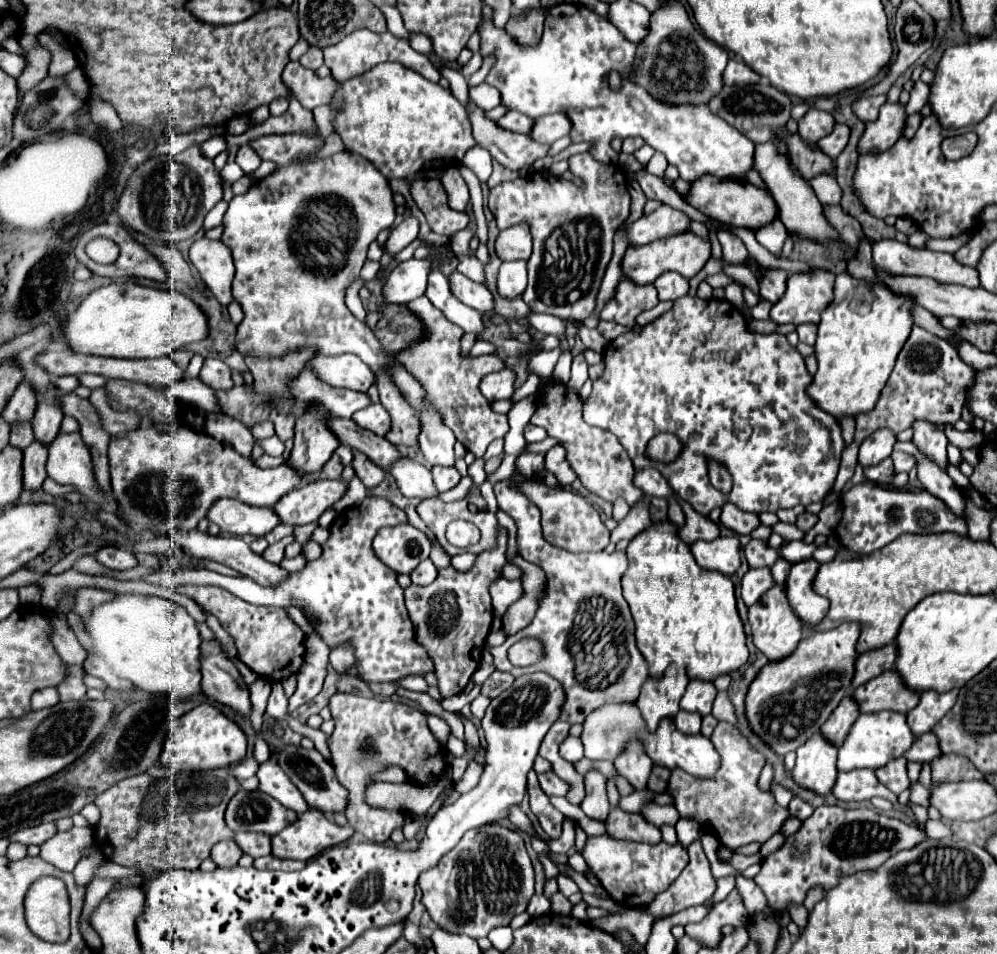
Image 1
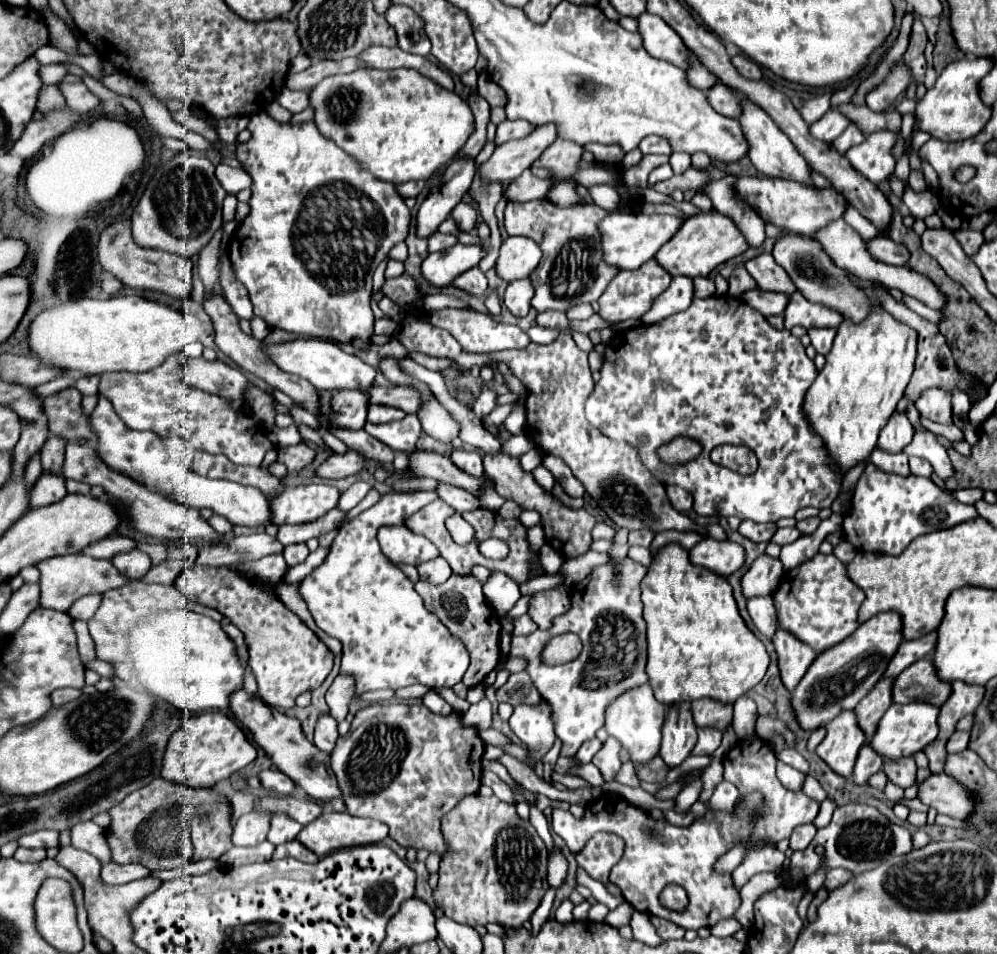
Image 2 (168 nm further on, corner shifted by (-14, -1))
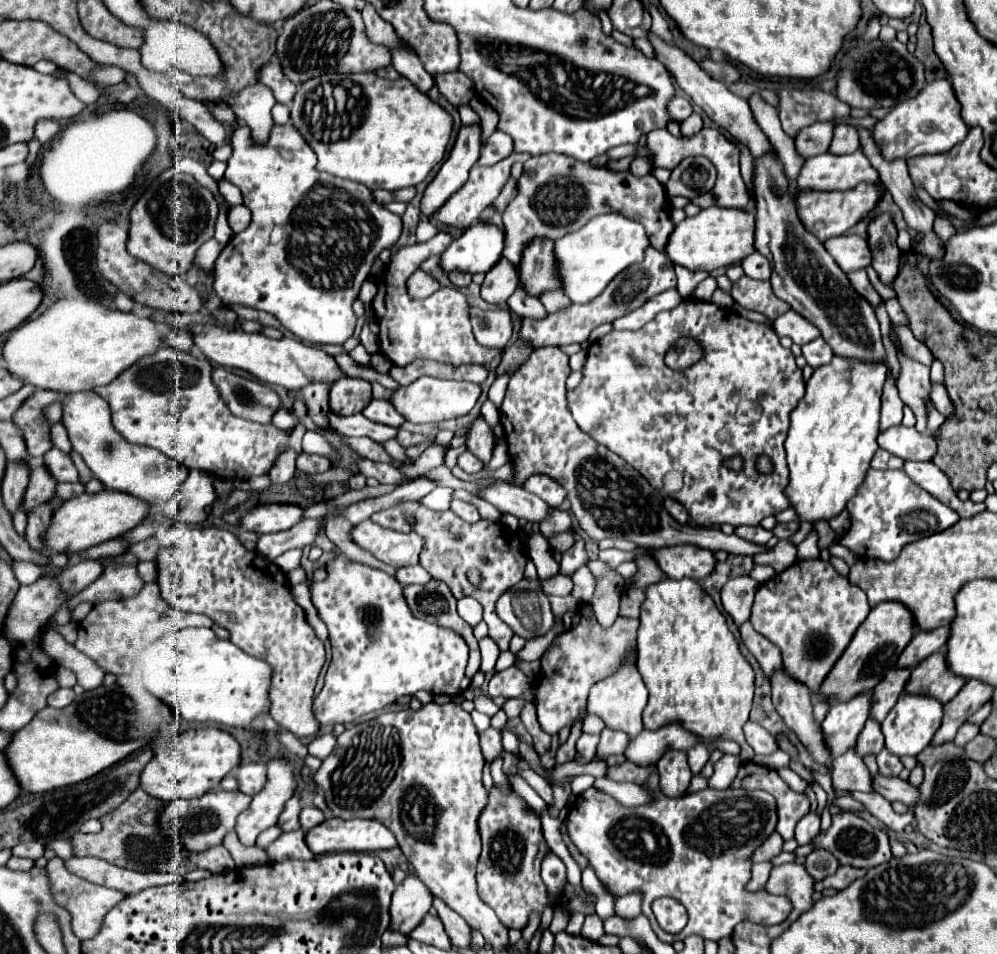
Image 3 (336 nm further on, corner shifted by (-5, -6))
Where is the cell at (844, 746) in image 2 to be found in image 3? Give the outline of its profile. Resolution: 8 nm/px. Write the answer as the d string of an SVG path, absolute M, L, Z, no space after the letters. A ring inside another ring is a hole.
M872 690L860 692L848 702L836 702L822 722L824 738L830 746L830 752L836 756L844 754L856 744L856 738L862 730L862 724L870 716Z

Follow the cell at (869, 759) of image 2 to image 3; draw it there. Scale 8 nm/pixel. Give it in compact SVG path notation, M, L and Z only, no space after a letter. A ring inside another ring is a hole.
M868 718L862 732L858 734L856 750L864 758L868 754L878 754L878 750L882 750L882 746L884 746L884 734L880 730L880 722L876 722L874 718Z

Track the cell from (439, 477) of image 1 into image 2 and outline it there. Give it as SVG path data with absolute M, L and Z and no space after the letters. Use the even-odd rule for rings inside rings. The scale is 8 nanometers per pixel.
M457 449L451 453L451 461L465 473L473 475L473 477L479 477L483 475L483 459L477 451L471 451L471 449Z

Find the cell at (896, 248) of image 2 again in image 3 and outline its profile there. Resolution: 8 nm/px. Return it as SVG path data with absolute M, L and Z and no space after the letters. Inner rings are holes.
M842 234L828 238L824 248L830 252L834 262L848 274L850 270L860 270L870 264L870 248L868 242L854 234Z

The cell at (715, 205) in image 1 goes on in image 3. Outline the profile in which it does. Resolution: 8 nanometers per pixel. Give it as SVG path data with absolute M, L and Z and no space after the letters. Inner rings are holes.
M862 182L852 190L844 192L810 192L810 194L798 194L796 196L796 206L798 206L798 216L802 218L802 224L806 230L810 230L820 242L832 236L840 236L852 226L856 226L860 220L864 220L874 206L880 202L880 198L886 194L886 188L882 184L868 184Z

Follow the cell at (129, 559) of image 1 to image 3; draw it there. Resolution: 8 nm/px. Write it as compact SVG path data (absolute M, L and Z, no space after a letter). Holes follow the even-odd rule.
M106 566L104 572L88 588L70 598L68 610L72 612L80 602L100 604L106 600L132 598L142 590L144 582L136 572L136 566Z

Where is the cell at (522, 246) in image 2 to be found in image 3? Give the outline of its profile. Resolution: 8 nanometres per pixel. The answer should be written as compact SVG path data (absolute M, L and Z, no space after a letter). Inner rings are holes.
M502 258L502 262L494 266L494 270L486 272L486 278L480 286L480 296L488 304L506 306L506 300L516 290L516 286L518 286L518 272L514 270L514 266L510 266L510 262Z

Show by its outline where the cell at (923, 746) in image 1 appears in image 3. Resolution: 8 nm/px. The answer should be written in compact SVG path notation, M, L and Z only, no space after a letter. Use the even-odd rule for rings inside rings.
M966 722L960 730L958 730L958 734L956 734L956 738L954 738L954 742L958 744L958 746L964 746L966 742L970 742L976 734L980 732L980 726L978 724L972 724L972 722Z

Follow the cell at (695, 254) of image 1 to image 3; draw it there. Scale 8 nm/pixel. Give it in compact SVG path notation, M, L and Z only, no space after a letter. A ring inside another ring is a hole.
M710 206L694 218L686 218L674 228L670 242L666 244L666 254L674 264L688 270L712 272L730 264L740 264L742 258L754 252L754 214L746 210L718 208Z

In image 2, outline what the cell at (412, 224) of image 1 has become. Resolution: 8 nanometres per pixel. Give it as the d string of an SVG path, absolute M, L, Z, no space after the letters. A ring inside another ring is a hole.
M457 161L445 171L441 185L435 187L427 195L423 205L419 207L417 231L415 231L415 235L419 239L431 237L437 231L437 227L449 217L453 207L467 193L469 185L473 181L473 175L475 175L473 161Z

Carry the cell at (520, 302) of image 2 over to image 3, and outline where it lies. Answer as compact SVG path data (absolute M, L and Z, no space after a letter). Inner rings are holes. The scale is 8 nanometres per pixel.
M494 308L494 310L470 310L470 320L474 328L476 342L484 348L492 350L504 350L510 336L512 336L512 320L510 312L506 308Z

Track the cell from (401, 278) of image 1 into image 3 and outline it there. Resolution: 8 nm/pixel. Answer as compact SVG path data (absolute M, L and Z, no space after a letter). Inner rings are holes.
M476 222L466 228L466 232L452 240L452 244L442 254L440 266L450 270L460 270L468 274L486 274L500 258L504 250L504 230L492 222Z

